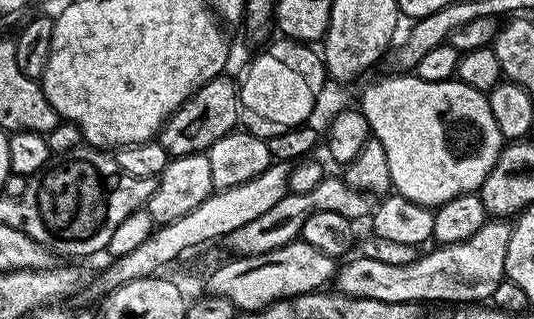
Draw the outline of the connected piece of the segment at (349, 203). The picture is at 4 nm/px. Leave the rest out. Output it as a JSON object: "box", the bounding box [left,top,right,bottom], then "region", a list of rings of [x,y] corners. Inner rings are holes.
{"box":[226,175,374,257],"region":[[[326,175],[322,179],[322,183],[318,183],[310,191],[301,193],[290,191],[282,199],[278,199],[278,203],[274,203],[274,207],[270,207],[270,211],[258,215],[258,219],[254,219],[252,223],[246,223],[244,227],[238,227],[236,231],[229,234],[226,244],[233,249],[231,251],[233,254],[242,257],[248,257],[251,253],[262,255],[266,251],[274,251],[278,247],[284,247],[286,243],[297,240],[306,219],[310,219],[310,215],[314,215],[318,211],[334,211],[338,215],[359,219],[359,217],[367,218],[373,208],[374,197],[369,190],[351,185],[344,181],[343,176]]]}

